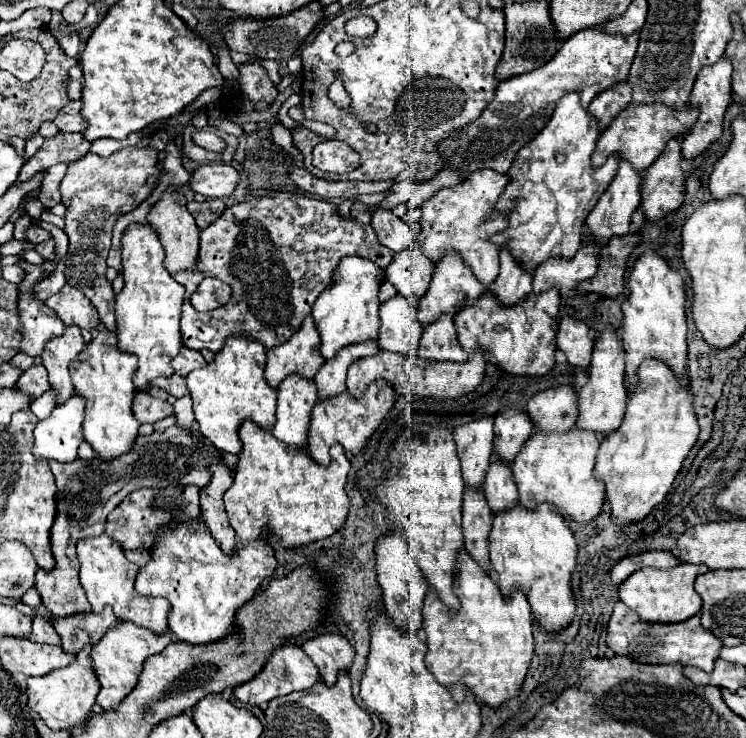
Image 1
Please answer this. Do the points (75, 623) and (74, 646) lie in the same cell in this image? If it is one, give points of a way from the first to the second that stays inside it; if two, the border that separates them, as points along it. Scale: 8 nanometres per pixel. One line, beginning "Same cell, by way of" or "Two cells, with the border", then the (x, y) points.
Same cell, by way of (73, 647)

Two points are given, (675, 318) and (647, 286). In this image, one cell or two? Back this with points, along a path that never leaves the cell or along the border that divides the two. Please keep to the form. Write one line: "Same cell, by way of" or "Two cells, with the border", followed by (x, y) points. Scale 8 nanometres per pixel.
Same cell, by way of (659, 302)

